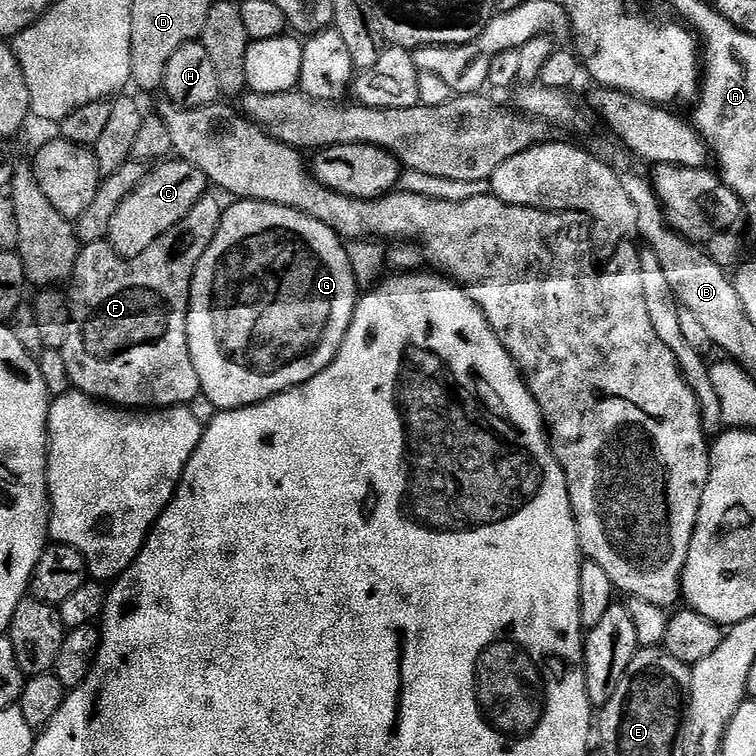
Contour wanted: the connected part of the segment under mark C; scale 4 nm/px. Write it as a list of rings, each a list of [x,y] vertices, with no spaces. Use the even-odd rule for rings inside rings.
[[[169,158],[157,163],[145,175],[144,181],[127,192],[110,218],[110,230],[106,237],[117,256],[132,260],[145,252],[162,234],[176,228],[190,214],[190,210],[206,195],[210,181],[198,166],[179,158]]]

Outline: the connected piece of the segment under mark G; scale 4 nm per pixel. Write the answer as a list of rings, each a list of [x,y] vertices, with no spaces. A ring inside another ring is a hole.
[[[237,199],[229,208],[227,205],[223,209],[220,225],[214,234],[214,242],[210,242],[206,254],[202,254],[196,273],[192,276],[192,297],[188,303],[188,345],[194,370],[198,370],[201,393],[206,398],[210,398],[210,402],[214,402],[216,409],[233,412],[235,408],[254,406],[294,386],[302,386],[302,382],[310,382],[314,374],[322,374],[322,370],[326,370],[330,362],[334,362],[350,330],[357,299],[358,287],[354,271],[351,270],[350,258],[347,257],[345,241],[333,228],[318,222],[318,218],[308,216],[304,212],[261,200]]]

